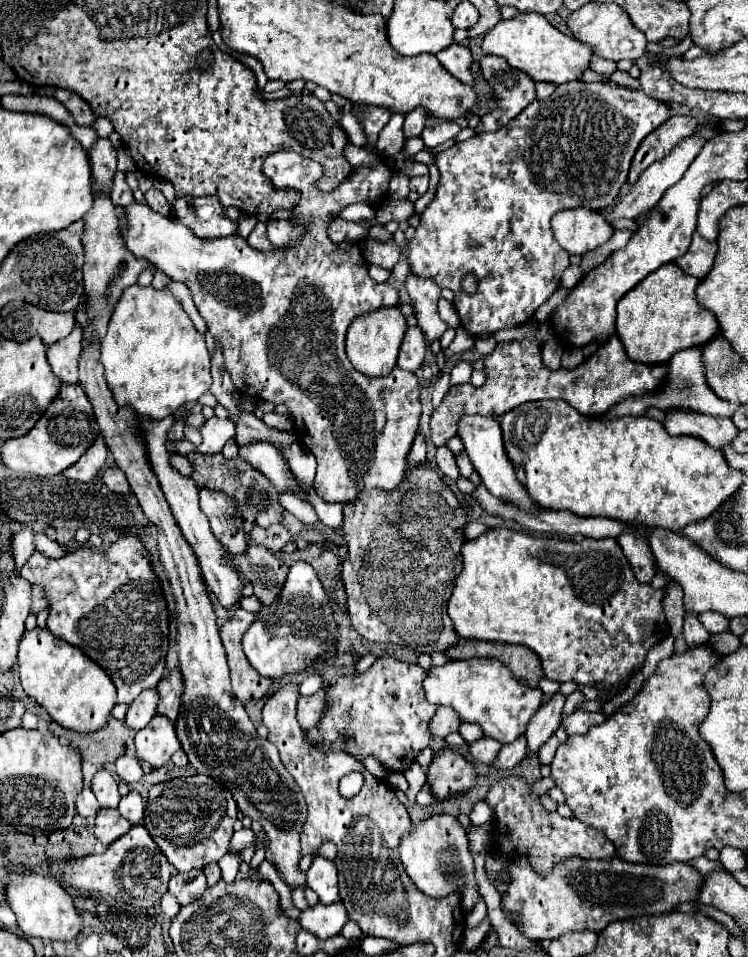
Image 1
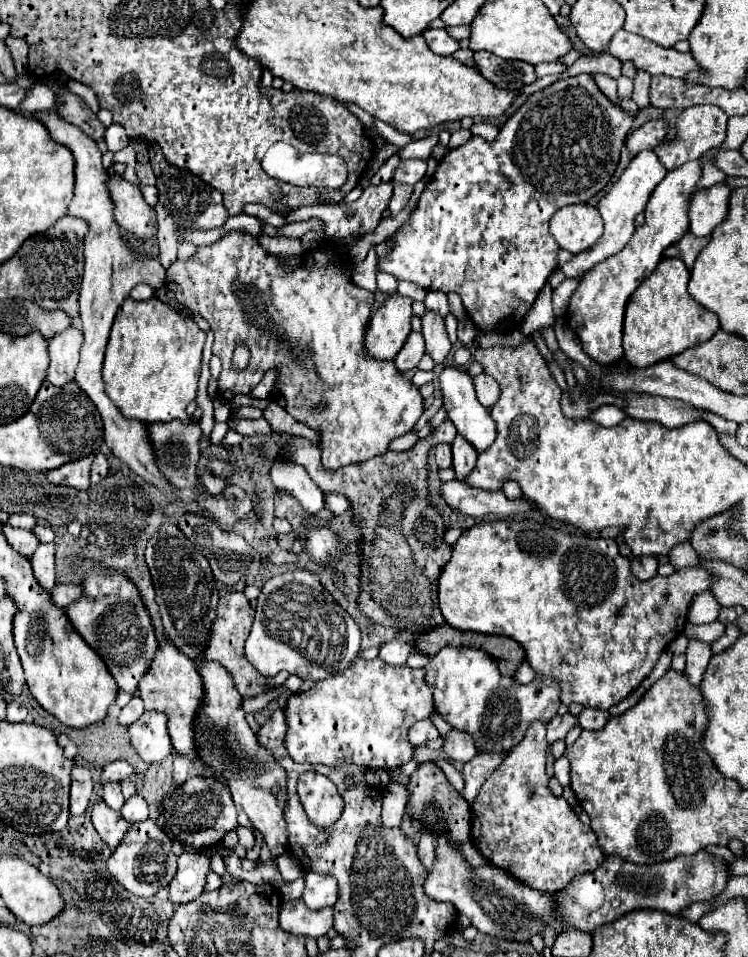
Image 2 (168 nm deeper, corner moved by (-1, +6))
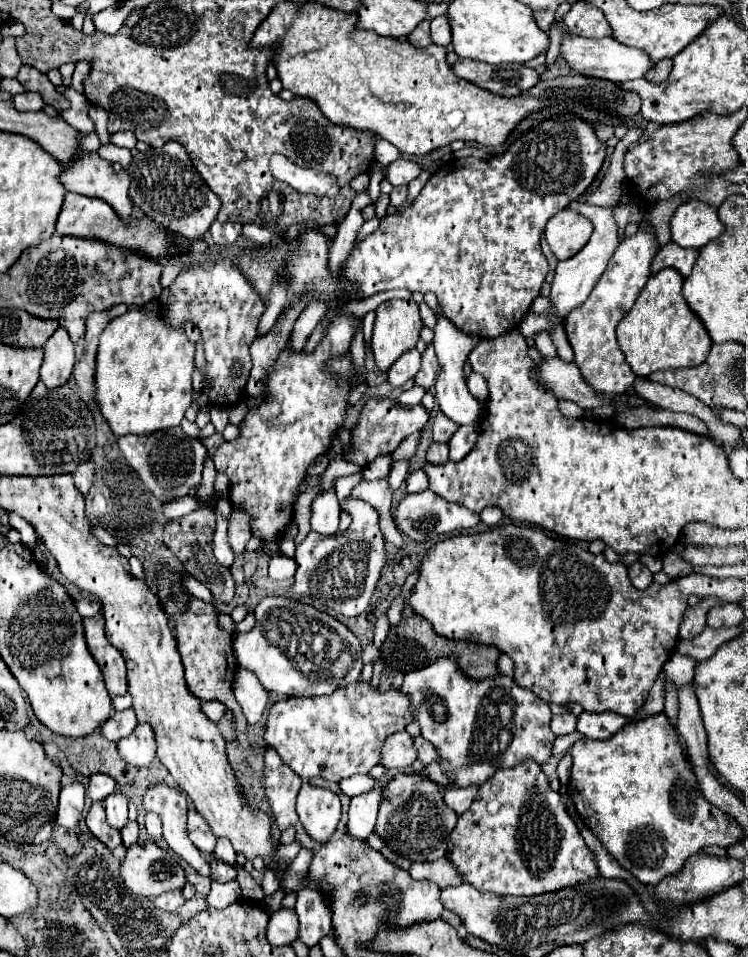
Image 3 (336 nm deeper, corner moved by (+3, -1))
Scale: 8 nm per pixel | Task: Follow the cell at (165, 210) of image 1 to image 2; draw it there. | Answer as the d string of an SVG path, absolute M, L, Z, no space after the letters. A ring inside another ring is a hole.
M137 162L135 172L137 172L137 178L139 178L141 184L155 184L155 174L153 174L151 164L139 164Z

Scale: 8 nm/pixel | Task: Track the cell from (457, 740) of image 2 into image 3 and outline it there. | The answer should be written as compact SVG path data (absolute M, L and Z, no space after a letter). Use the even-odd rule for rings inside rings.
M415 737L415 747L417 747L417 757L425 763L425 765L429 765L429 763L435 763L437 759L439 759L439 753L437 753L437 747L433 745L433 743L429 743L429 741L425 741L425 739L421 739L421 737Z

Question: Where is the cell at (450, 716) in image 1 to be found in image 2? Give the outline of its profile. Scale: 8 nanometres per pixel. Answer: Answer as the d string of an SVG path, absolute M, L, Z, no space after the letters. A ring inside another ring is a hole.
M421 720L421 722L413 724L413 728L409 728L409 744L415 744L415 748L425 744L427 740L435 740L439 736L441 734L437 732L437 728L429 720Z

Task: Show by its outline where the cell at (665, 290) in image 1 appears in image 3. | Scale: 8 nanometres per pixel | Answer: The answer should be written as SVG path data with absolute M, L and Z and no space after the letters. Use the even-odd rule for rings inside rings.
M661 269L651 275L631 311L617 325L617 341L635 375L647 377L673 367L697 367L713 345L701 319L689 309L683 293L683 277L677 269Z

